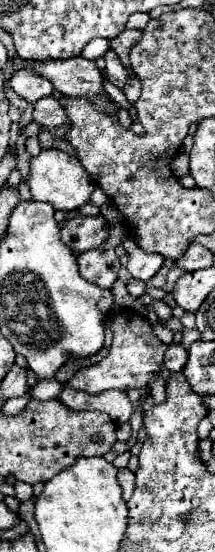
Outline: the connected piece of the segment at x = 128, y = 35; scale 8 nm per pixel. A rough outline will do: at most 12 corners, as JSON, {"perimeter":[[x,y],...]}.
{"perimeter":[[124,30],[110,40],[110,48],[126,68],[130,50],[138,44],[142,30]]}

